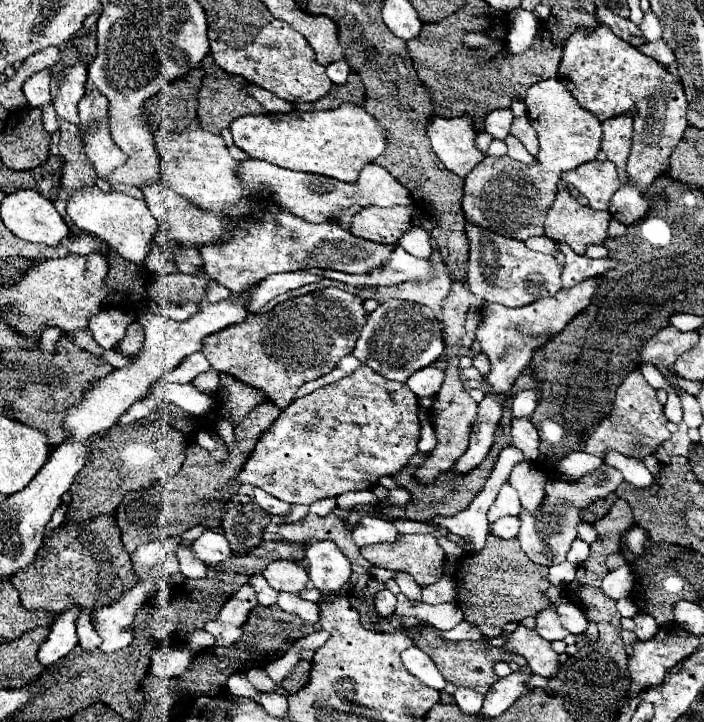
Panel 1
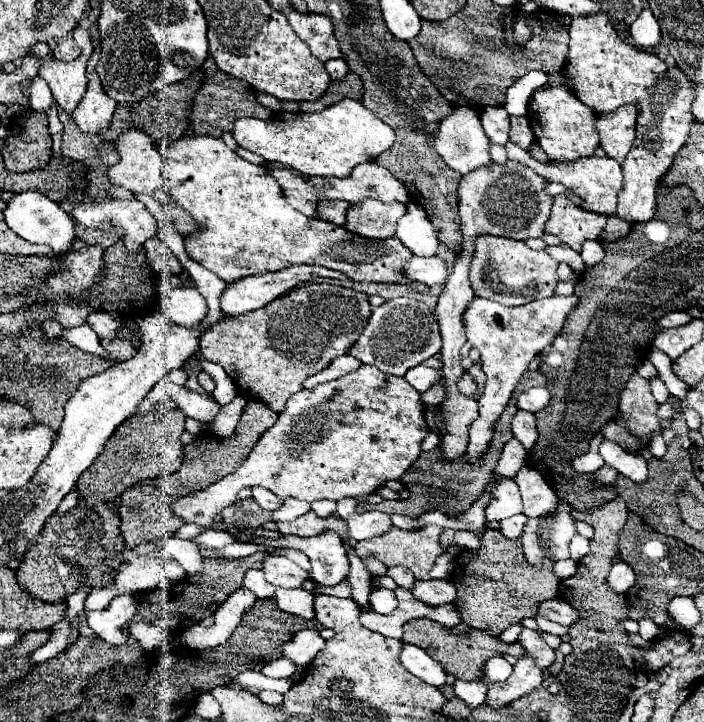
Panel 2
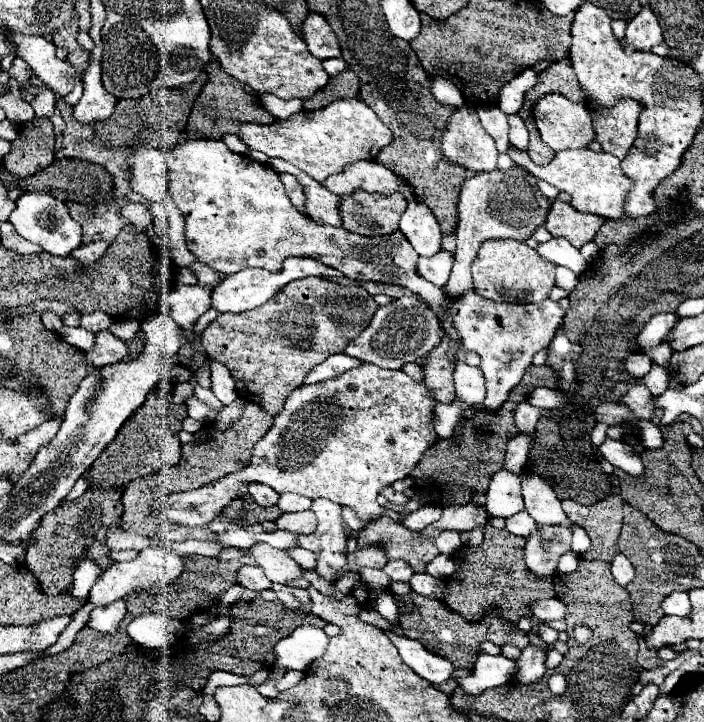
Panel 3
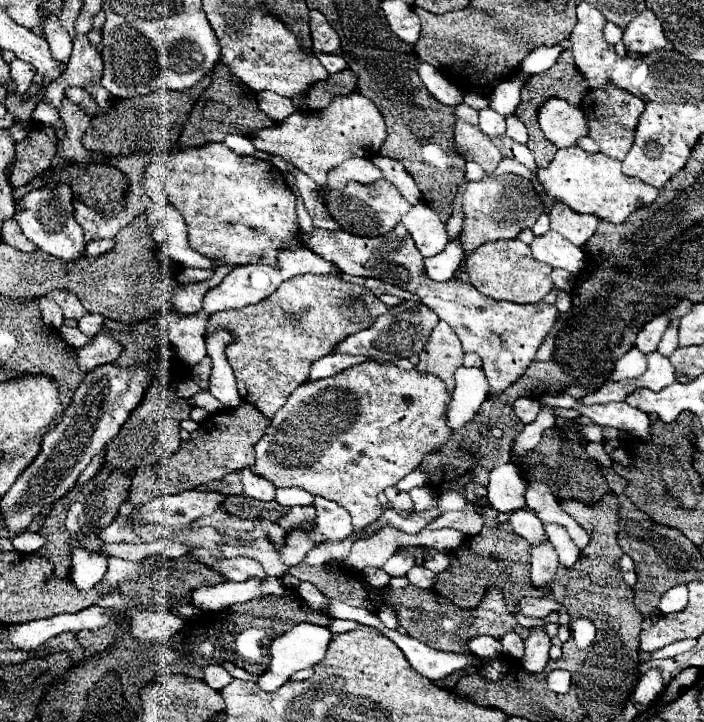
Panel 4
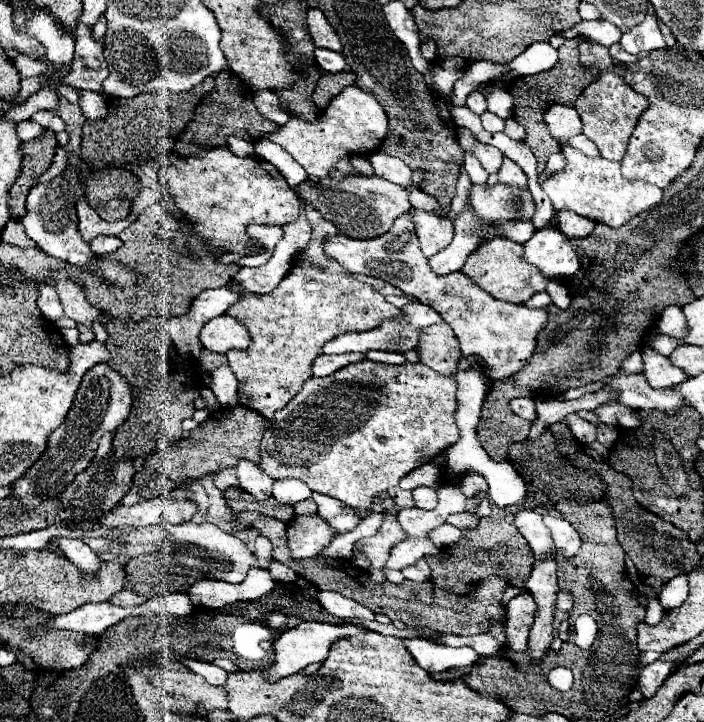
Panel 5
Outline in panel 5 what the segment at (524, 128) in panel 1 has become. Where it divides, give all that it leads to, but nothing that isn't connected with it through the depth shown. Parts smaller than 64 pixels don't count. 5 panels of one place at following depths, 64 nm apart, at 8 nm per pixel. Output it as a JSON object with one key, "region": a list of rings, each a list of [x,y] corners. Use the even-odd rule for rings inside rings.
{"region":[[[509,118],[505,121],[504,133],[517,141],[524,141],[524,138],[526,138],[524,127],[520,126],[513,118]]]}

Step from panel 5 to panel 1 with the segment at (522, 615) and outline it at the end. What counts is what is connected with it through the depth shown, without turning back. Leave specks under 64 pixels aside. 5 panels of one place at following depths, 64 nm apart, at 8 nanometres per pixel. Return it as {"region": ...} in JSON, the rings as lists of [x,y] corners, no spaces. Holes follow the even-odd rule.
{"region":[[[566,602],[566,604],[556,604],[554,606],[558,616],[560,616],[560,622],[562,626],[572,632],[572,634],[584,634],[588,630],[588,620],[584,618],[582,610],[576,608],[572,602]]]}

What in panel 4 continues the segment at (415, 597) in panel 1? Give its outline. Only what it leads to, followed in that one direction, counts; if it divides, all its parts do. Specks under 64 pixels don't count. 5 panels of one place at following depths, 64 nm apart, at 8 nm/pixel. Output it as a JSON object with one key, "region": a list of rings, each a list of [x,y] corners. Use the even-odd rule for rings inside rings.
{"region":[[[406,548],[406,552],[402,554],[394,554],[388,560],[388,574],[390,576],[406,576],[410,572],[412,564],[412,552],[418,552],[420,548]]]}

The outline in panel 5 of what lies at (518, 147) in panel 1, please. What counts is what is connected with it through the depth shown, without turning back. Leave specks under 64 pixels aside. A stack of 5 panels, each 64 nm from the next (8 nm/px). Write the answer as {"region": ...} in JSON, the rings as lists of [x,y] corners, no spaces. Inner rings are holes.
{"region":[[[564,146],[560,152],[564,154],[564,160],[566,160],[564,170],[550,174],[542,182],[542,188],[550,196],[556,210],[568,208],[590,220],[598,220],[612,228],[620,228],[632,216],[652,208],[662,198],[662,190],[656,188],[654,184],[624,178],[620,174],[620,162],[610,162],[602,156],[590,158],[572,146]]]}

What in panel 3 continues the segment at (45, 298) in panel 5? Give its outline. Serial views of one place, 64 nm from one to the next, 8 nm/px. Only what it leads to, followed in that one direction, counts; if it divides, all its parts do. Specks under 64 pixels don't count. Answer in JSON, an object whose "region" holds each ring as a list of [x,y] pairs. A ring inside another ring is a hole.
{"region":[[[44,312],[42,314],[42,324],[44,324],[46,330],[52,330],[52,332],[60,332],[62,326],[64,326],[62,318],[56,316],[56,314],[52,314],[52,312]]]}

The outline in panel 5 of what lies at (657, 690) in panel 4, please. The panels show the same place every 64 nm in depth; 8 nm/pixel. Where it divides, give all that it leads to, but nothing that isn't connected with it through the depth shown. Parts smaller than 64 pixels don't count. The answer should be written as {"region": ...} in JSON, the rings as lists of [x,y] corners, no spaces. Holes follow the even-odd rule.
{"region":[[[656,660],[656,662],[648,664],[646,668],[642,668],[640,680],[638,680],[638,690],[642,690],[642,696],[652,698],[656,694],[656,690],[662,686],[662,682],[670,676],[672,670],[674,670],[674,664],[662,662],[662,660]]]}

